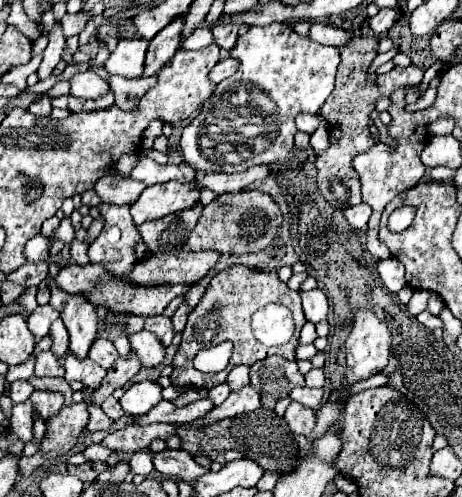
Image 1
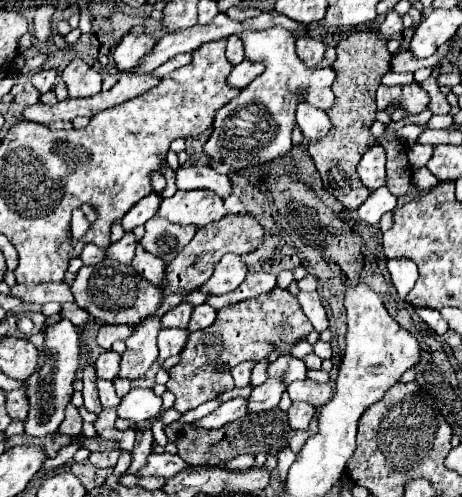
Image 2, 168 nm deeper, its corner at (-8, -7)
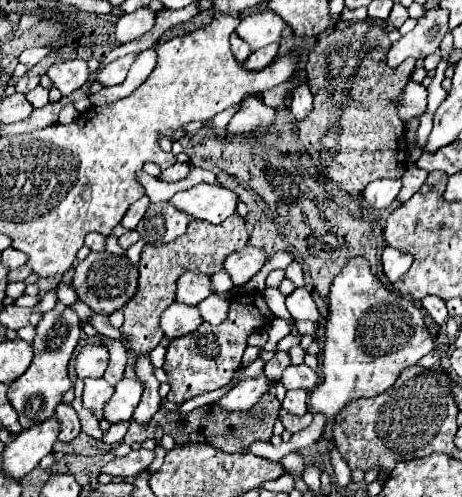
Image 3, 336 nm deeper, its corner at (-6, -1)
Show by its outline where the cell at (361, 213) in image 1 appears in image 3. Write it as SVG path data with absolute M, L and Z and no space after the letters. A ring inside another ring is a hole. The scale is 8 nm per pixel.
M374 180L364 190L364 200L374 208L388 208L402 188L402 180Z

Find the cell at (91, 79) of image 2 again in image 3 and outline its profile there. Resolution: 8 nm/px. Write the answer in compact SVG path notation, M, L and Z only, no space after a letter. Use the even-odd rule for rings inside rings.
M80 58L68 60L68 62L58 62L48 68L46 76L52 80L54 88L58 88L62 92L62 96L68 96L86 84L88 66L86 66L86 60L80 60Z

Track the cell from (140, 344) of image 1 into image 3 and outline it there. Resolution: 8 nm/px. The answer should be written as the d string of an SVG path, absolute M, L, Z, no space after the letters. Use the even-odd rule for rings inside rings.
M174 302L162 314L162 330L168 340L194 332L202 322L204 320L202 320L198 308L182 304L182 302Z

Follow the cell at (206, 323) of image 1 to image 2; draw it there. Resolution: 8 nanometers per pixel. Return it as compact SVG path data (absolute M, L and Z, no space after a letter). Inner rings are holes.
M274 288L256 298L248 298L220 308L216 322L212 326L188 336L186 346L180 354L180 364L168 370L170 382L166 384L166 388L176 396L174 410L188 412L200 406L202 402L212 400L216 394L234 388L234 380L230 372L222 372L222 374L216 372L218 364L228 364L232 368L244 360L252 360L252 362L266 360L274 352L278 356L290 354L290 348L300 340L304 340L310 332L312 332L312 324L304 316L298 298L284 288ZM280 322L288 322L292 328L292 332L284 338L270 332L270 324L280 324Z

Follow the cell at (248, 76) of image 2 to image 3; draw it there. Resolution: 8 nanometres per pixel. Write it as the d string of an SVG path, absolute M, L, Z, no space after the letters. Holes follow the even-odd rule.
M274 42L274 44L268 44L268 46L252 52L252 54L248 56L248 60L244 62L244 66L246 66L248 70L262 70L262 68L266 68L266 66L276 58L278 48L280 48L280 44Z

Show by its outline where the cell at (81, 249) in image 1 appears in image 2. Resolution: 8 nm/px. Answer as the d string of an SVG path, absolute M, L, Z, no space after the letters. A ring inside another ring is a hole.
M90 242L90 244L84 246L80 258L82 258L82 262L84 262L86 266L92 266L92 264L100 264L100 262L106 258L106 254L104 254L104 250L100 250L96 244Z

